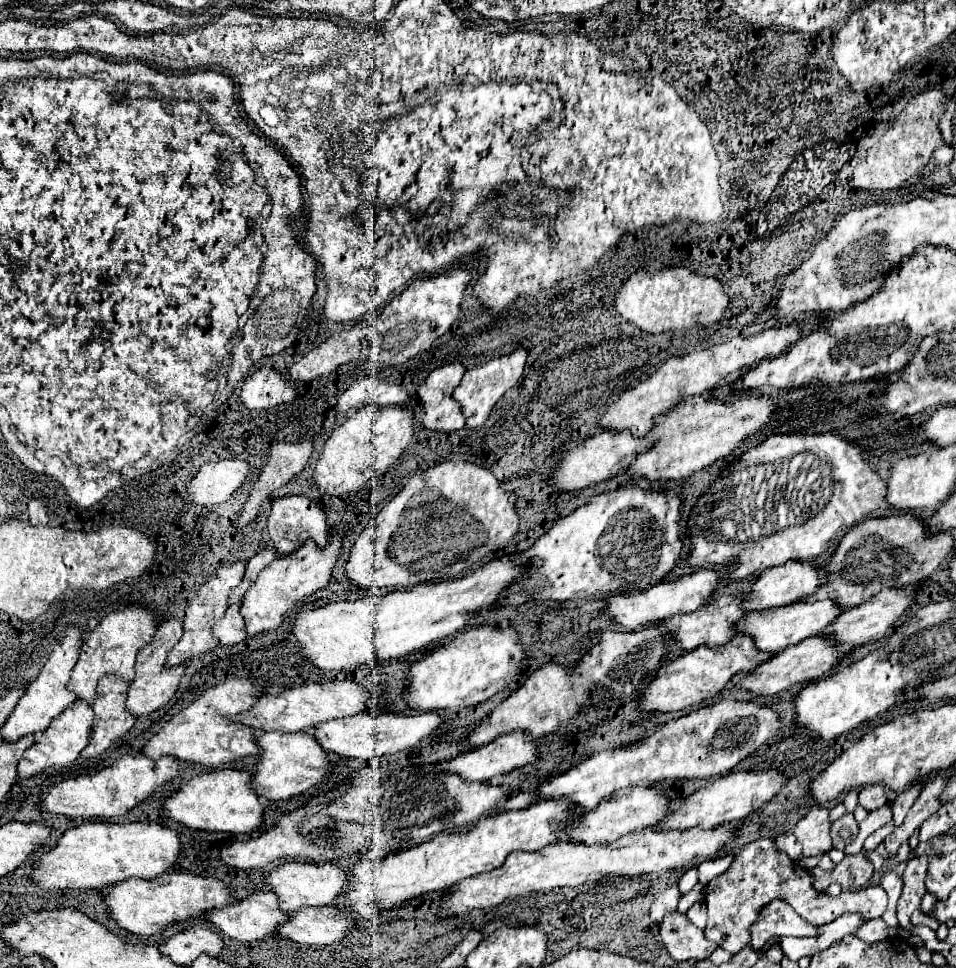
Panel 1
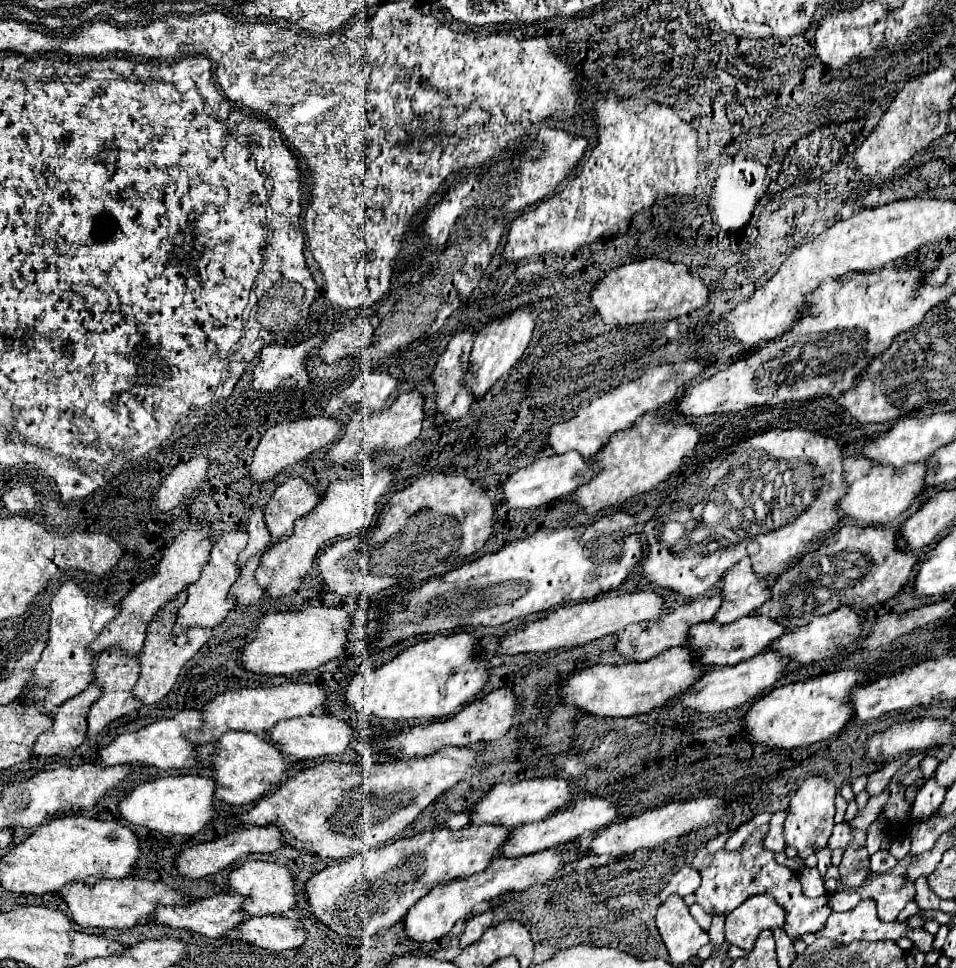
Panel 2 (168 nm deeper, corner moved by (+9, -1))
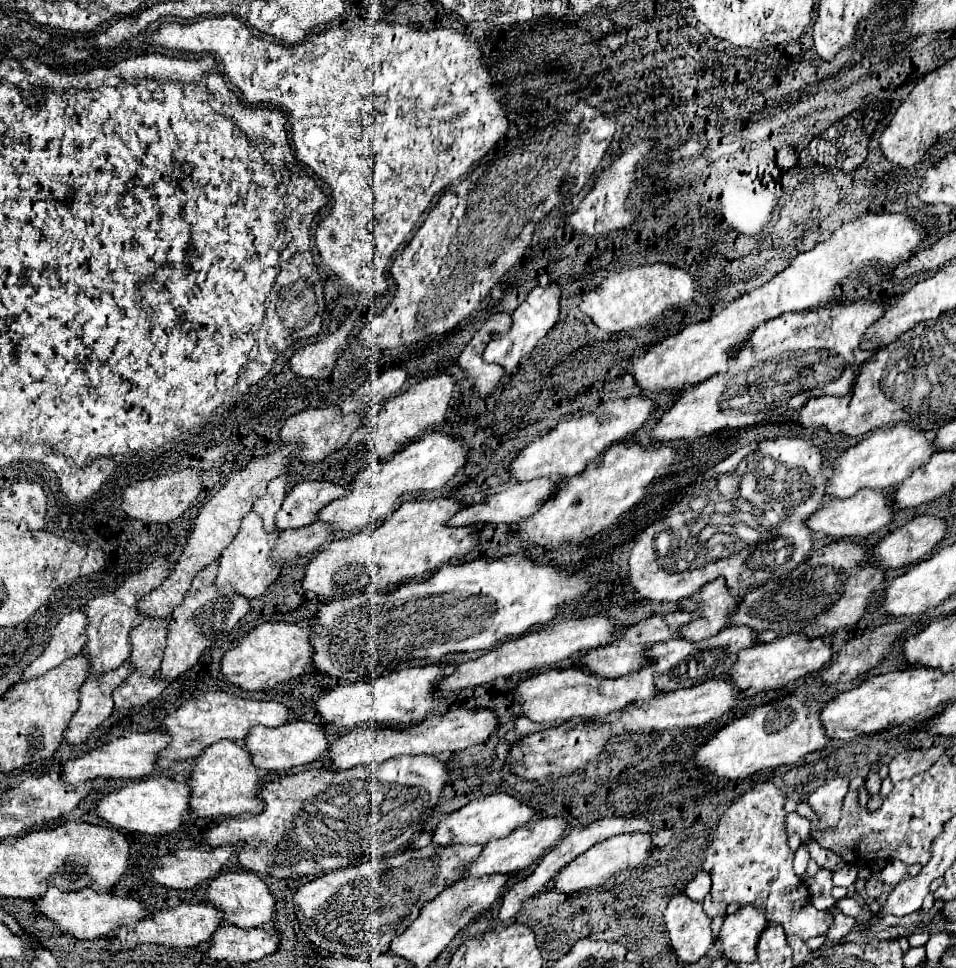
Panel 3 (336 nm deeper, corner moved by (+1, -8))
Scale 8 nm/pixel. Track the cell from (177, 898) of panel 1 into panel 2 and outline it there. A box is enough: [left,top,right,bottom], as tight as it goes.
[59,879,191,929]

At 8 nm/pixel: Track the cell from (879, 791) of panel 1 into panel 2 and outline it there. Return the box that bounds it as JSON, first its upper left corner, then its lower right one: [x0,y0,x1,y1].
[865,757,909,797]

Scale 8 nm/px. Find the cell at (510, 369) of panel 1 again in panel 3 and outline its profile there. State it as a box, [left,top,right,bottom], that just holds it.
[485,282,561,372]

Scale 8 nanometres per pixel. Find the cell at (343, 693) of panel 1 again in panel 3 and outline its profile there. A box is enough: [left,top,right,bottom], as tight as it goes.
[161,692,291,760]

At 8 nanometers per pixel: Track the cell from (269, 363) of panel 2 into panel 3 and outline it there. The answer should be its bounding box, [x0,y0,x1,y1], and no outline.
[291,312,357,378]

